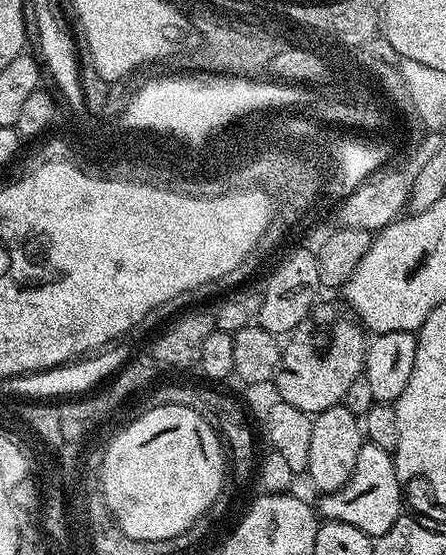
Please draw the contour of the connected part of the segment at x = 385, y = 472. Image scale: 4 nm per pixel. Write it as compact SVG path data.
M365 441L359 449L359 461L355 461L355 469L338 491L322 494L319 515L322 520L343 521L347 525L355 525L355 529L363 529L371 537L387 533L397 519L402 518L403 492L399 485L399 477L395 473L393 456L387 449L379 449L379 445Z

